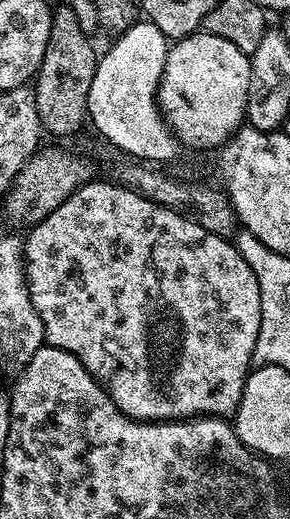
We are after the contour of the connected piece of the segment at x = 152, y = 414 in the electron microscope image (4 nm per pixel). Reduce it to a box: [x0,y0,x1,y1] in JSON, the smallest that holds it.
[24,180,263,422]

